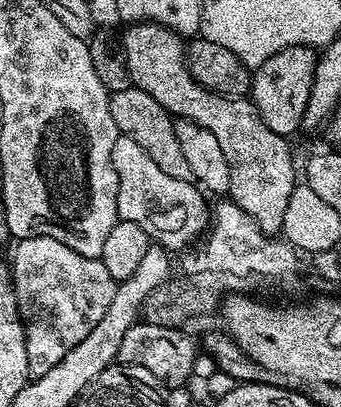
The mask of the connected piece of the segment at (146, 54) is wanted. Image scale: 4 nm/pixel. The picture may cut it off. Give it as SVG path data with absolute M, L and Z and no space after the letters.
M155 22L131 24L126 29L123 38L121 34L121 45L125 64L129 68L131 84L141 92L149 92L149 96L153 96L153 100L157 100L157 104L161 104L161 108L165 108L176 119L188 118L190 122L201 124L201 128L213 132L213 137L217 139L217 144L221 144L221 152L225 152L225 160L229 164L230 201L235 202L237 208L241 208L241 212L253 216L261 232L272 236L278 235L283 229L282 221L289 205L289 198L297 185L295 158L291 155L290 144L287 143L290 141L284 135L273 132L273 128L265 128L265 120L261 120L254 102L247 98L226 98L197 84L197 80L193 80L187 67L187 46L180 35Z

